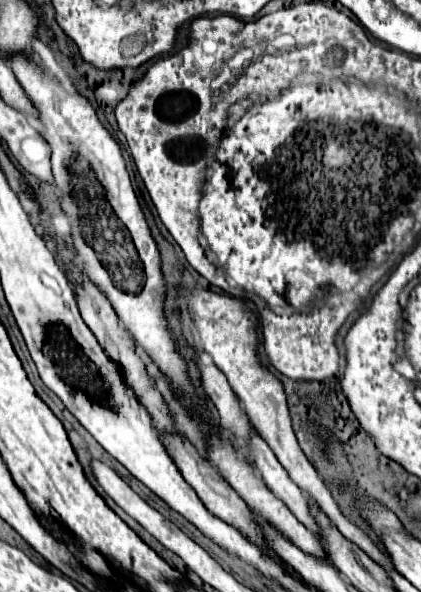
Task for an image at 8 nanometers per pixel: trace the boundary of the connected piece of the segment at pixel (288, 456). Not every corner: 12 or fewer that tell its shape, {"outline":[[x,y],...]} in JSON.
{"outline":[[233,296],[189,298],[201,346],[291,480],[385,570],[297,444],[281,380],[257,354],[259,320]]}

